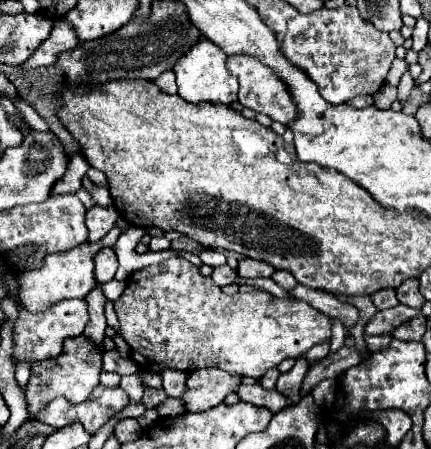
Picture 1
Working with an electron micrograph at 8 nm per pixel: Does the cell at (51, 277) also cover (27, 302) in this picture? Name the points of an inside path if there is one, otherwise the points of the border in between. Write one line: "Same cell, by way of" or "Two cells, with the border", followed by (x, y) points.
Same cell, by way of (39, 288)

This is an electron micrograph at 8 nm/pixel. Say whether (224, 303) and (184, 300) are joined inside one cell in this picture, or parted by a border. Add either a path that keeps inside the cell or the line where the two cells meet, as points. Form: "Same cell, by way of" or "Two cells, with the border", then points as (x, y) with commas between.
Same cell, by way of (199, 298), (186, 303)

